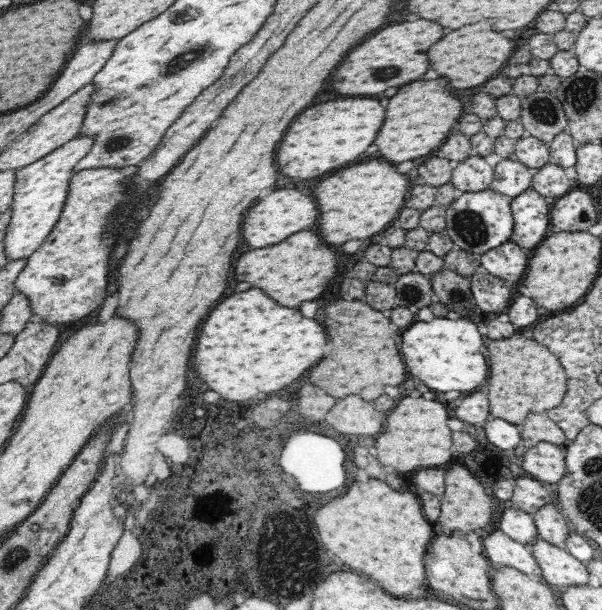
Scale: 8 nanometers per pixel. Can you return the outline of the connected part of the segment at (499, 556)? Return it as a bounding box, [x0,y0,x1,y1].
[481,528,540,577]

